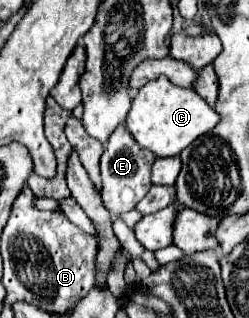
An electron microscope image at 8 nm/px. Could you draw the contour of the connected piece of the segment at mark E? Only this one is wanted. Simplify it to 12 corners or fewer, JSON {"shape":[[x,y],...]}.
{"shape":[[115,129],[101,155],[101,195],[113,217],[151,187],[155,155]]}

